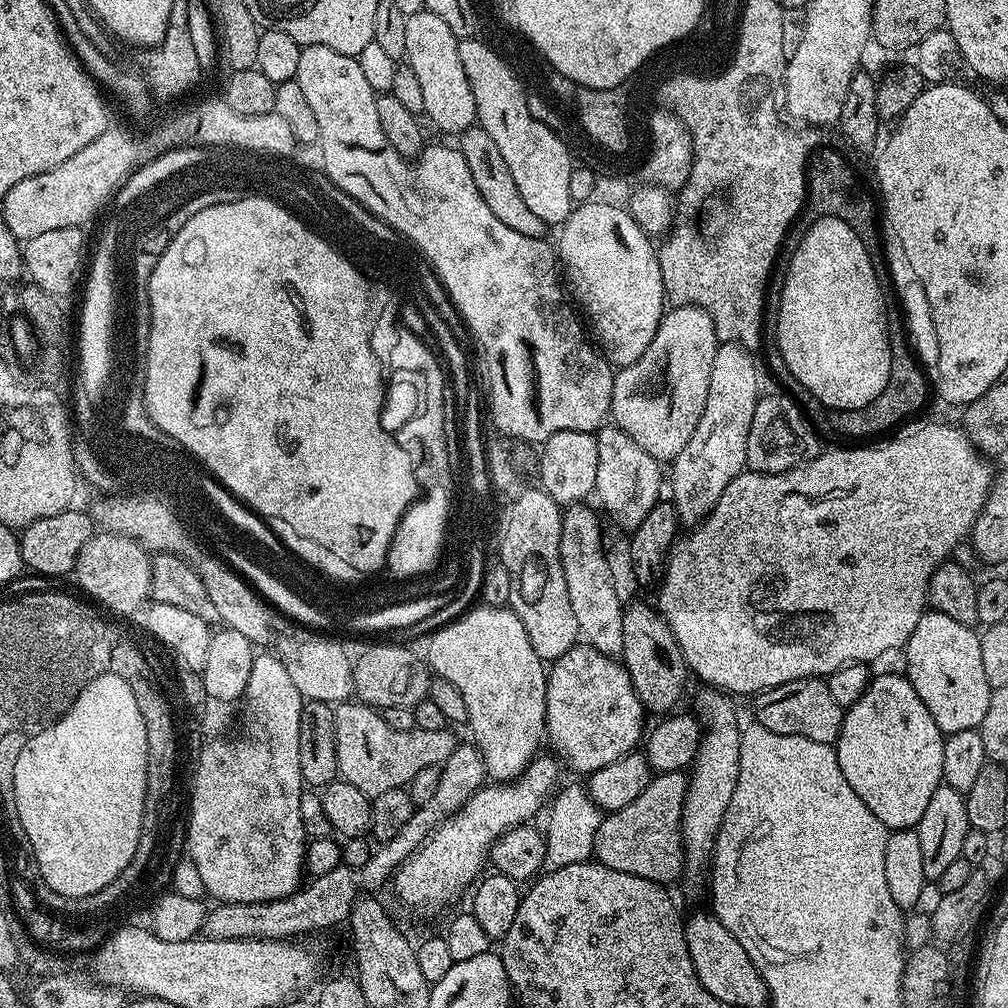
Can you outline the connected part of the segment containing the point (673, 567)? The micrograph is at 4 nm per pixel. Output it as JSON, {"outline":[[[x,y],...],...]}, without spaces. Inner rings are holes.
{"outline":[[[941,422],[936,428],[924,428],[924,432],[920,432],[920,436],[912,436],[912,440],[900,440],[900,444],[891,444],[888,441],[888,448],[884,448],[884,452],[868,452],[863,446],[852,446],[856,448],[832,448],[821,451],[819,456],[815,456],[813,460],[809,460],[806,464],[801,464],[798,468],[792,468],[788,472],[779,472],[778,474],[770,474],[765,476],[763,472],[754,472],[745,470],[740,475],[735,476],[730,482],[730,486],[726,486],[726,490],[722,490],[722,498],[718,498],[718,502],[714,506],[712,513],[699,524],[691,529],[689,536],[681,535],[679,539],[673,543],[672,551],[666,557],[664,566],[664,575],[659,581],[660,588],[660,606],[658,612],[665,620],[668,621],[668,627],[671,628],[674,638],[680,647],[680,653],[684,656],[684,661],[688,663],[689,669],[703,682],[705,685],[711,686],[719,691],[731,694],[733,697],[749,696],[755,697],[761,692],[765,692],[767,688],[774,686],[782,686],[782,682],[794,682],[801,680],[807,676],[815,676],[817,678],[827,678],[839,668],[845,668],[848,664],[868,664],[876,660],[879,656],[887,654],[891,648],[896,650],[903,649],[907,644],[910,634],[914,634],[914,626],[918,626],[918,622],[924,616],[928,603],[928,587],[930,586],[930,578],[934,574],[934,570],[939,564],[945,563],[949,559],[948,556],[960,543],[969,539],[974,522],[978,518],[978,514],[982,510],[982,506],[986,502],[988,492],[992,489],[992,481],[994,479],[994,468],[986,459],[984,453],[977,450],[970,442],[970,438],[964,433],[963,427],[947,422]]]}

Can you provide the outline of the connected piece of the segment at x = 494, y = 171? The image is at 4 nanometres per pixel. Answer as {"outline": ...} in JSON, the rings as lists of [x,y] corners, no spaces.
{"outline":[[[478,126],[467,128],[458,136],[458,147],[462,158],[466,158],[466,166],[470,166],[470,174],[474,177],[474,186],[478,186],[478,194],[482,194],[482,202],[490,206],[494,218],[500,219],[505,226],[510,226],[510,230],[517,234],[526,234],[526,238],[541,238],[545,235],[546,225],[542,218],[537,218],[522,199],[522,193],[518,191],[518,185],[514,182],[514,177],[510,175],[510,166],[502,159],[502,154],[498,151],[498,146],[494,146],[494,138],[486,134]]]}

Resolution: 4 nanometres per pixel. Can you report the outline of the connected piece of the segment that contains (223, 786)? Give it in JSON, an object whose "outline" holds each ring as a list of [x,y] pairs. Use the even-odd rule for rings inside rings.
{"outline":[[[257,655],[254,666],[250,670],[250,682],[246,682],[246,690],[244,691],[242,697],[242,705],[244,704],[244,719],[240,724],[242,728],[242,739],[241,740],[232,740],[231,742],[218,742],[212,741],[209,747],[209,752],[206,753],[205,757],[201,759],[199,768],[200,776],[198,782],[200,788],[195,788],[194,790],[194,815],[192,816],[192,846],[189,848],[189,854],[187,859],[190,859],[194,862],[194,866],[198,866],[198,874],[202,878],[202,886],[204,887],[205,893],[209,897],[213,896],[213,901],[222,903],[222,904],[233,904],[234,902],[266,902],[269,904],[272,900],[281,900],[287,896],[293,896],[296,891],[301,887],[302,881],[306,876],[306,865],[304,863],[304,853],[306,851],[306,837],[304,834],[304,827],[302,826],[302,814],[298,814],[298,802],[300,801],[301,792],[305,791],[306,785],[304,779],[300,777],[300,763],[298,762],[298,730],[300,729],[300,723],[302,722],[302,710],[304,709],[306,700],[300,695],[300,692],[296,686],[294,686],[293,679],[290,678],[290,674],[286,672],[286,666],[283,665],[283,662],[280,660],[277,655]]]}

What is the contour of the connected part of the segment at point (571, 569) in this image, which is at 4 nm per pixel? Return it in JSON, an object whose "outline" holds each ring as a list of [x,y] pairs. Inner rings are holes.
{"outline":[[[569,505],[562,514],[563,532],[560,535],[559,556],[570,595],[570,606],[578,621],[580,635],[591,648],[613,658],[622,650],[622,618],[624,611],[616,594],[612,568],[602,544],[602,530],[595,512],[589,505]]]}

